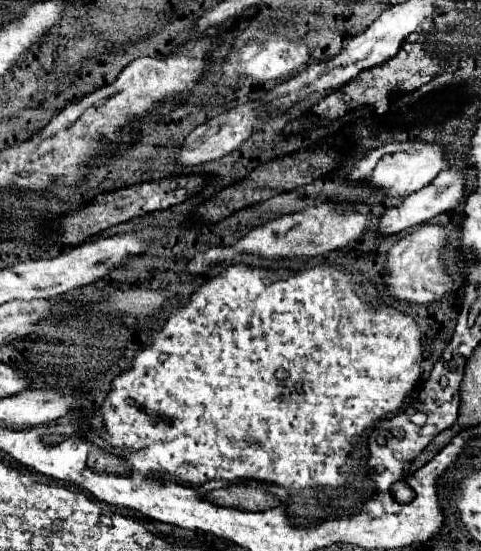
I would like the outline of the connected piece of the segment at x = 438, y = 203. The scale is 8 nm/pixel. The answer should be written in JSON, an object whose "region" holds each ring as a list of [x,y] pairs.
{"region":[[[443,170],[443,172],[439,172],[437,178],[435,178],[431,184],[415,190],[415,192],[409,194],[401,204],[397,204],[397,206],[393,206],[393,208],[387,208],[387,210],[381,214],[381,218],[379,218],[377,230],[379,230],[383,236],[401,234],[401,232],[409,230],[409,228],[419,226],[419,224],[427,224],[431,218],[435,218],[435,216],[441,214],[441,212],[453,210],[453,208],[459,204],[461,196],[463,196],[463,188],[465,188],[463,182],[465,182],[465,180],[463,180],[463,176],[461,176],[457,170]]]}

